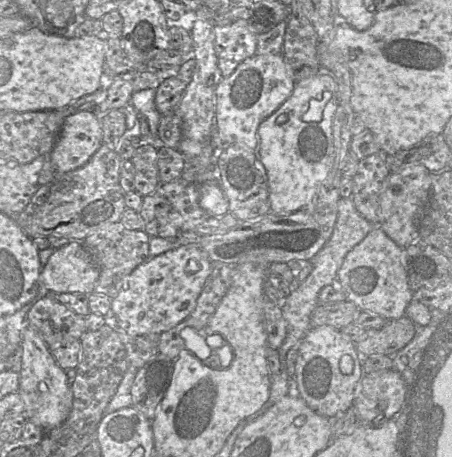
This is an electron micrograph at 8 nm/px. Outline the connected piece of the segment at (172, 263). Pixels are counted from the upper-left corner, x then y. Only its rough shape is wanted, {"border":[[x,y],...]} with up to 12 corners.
{"border":[[187,244],[124,278],[111,313],[130,335],[162,334],[194,310],[212,271]]}

